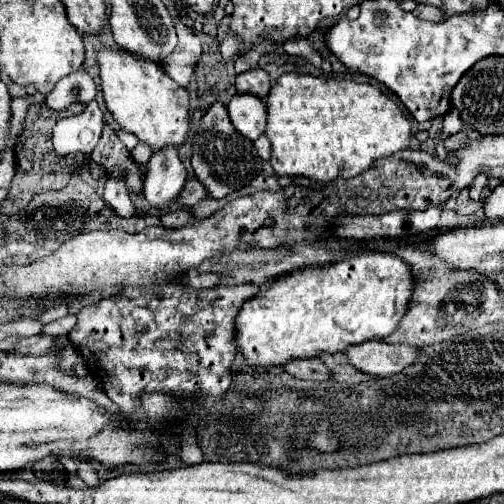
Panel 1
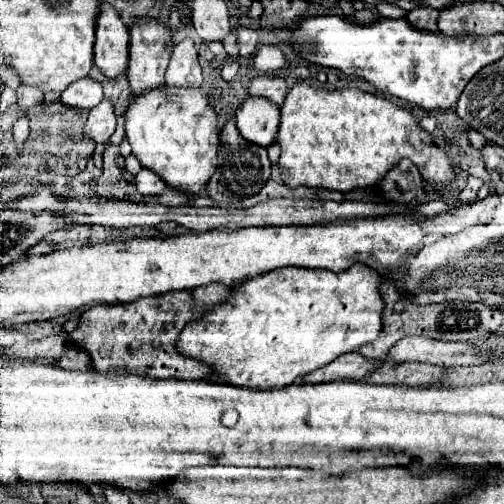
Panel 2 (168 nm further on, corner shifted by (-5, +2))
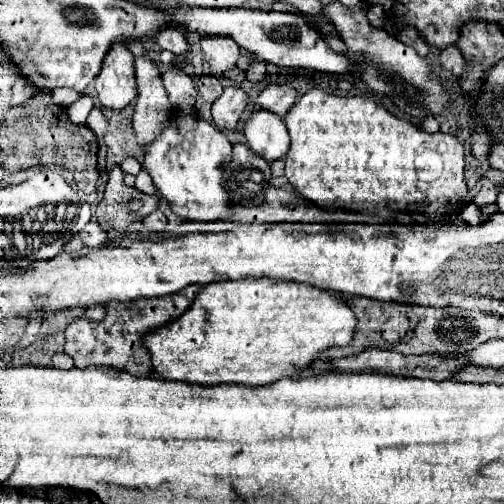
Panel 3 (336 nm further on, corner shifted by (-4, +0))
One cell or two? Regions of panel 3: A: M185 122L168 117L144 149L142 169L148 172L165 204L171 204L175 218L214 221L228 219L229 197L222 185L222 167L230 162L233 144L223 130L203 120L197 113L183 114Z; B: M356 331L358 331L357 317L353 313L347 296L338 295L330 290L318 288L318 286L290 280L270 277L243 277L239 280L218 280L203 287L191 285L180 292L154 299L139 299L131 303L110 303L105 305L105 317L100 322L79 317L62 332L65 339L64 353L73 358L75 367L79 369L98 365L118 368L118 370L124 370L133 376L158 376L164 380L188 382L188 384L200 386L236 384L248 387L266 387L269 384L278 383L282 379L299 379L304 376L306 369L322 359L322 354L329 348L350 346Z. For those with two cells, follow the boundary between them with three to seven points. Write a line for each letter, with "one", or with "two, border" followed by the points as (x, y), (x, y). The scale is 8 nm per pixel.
A: one
B: two, border (200, 287), (194, 300), (177, 319), (153, 331), (144, 340), (156, 375)

